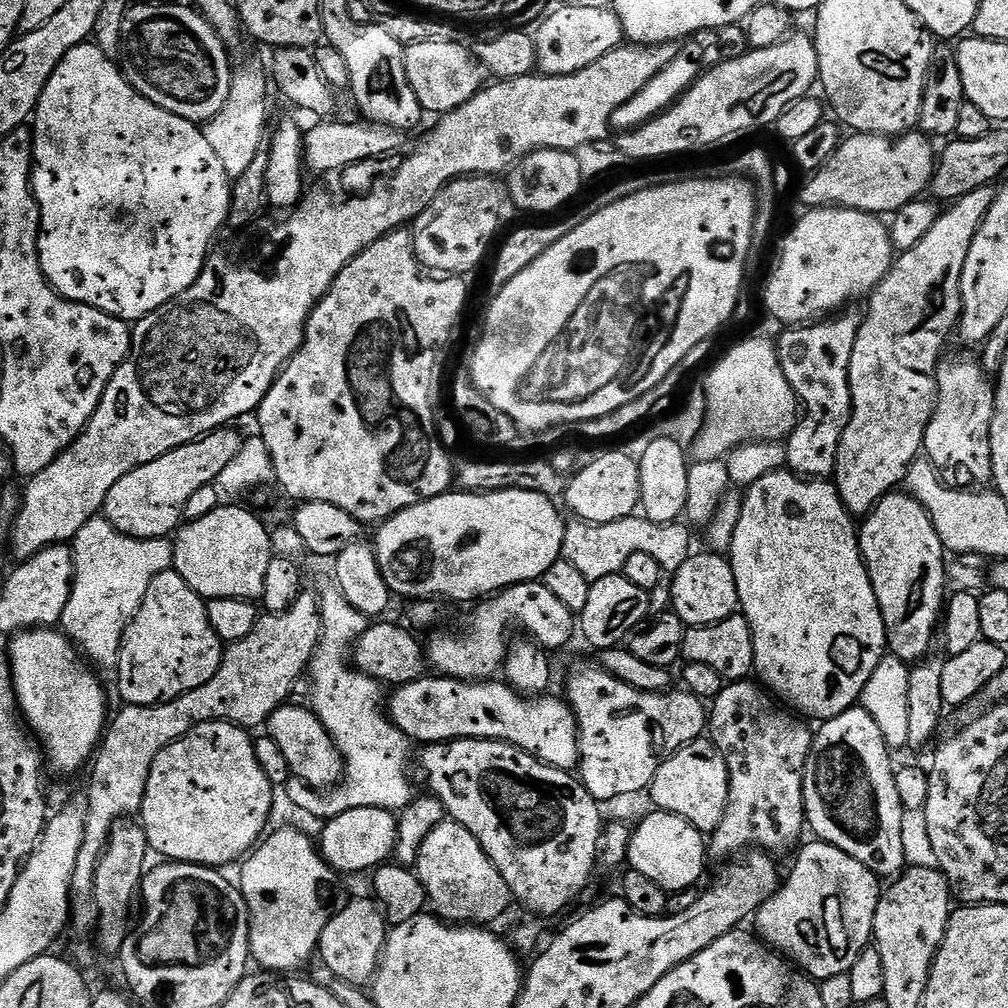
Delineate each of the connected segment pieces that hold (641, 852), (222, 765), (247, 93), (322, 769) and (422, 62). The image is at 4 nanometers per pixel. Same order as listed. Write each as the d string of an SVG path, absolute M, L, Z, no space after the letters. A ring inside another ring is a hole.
M652 810L631 833L627 863L631 871L646 874L650 882L663 888L665 893L671 894L699 885L700 875L704 872L704 852L706 856L705 833L686 822L686 818Z
M215 720L196 725L187 736L160 751L146 782L138 820L146 830L149 849L165 861L224 866L220 864L232 864L247 857L261 843L264 827L272 816L272 792L273 784L262 774L258 758L254 758L253 737L237 724Z
M237 67L232 73L230 94L226 98L226 106L214 114L203 125L202 131L206 142L210 142L214 154L218 154L222 166L226 166L226 174L230 178L242 175L250 162L258 158L266 144L264 127L268 124L268 88L270 92L270 76L260 68Z
M285 702L274 714L270 714L266 725L266 734L278 742L282 754L286 754L286 762L290 762L290 770L295 779L306 782L309 788L331 790L340 783L344 776L344 759L336 744L330 738L326 726L316 717L311 707Z
M418 42L417 44L407 45L404 49L404 65L406 66L406 78L410 82L410 86L414 90L414 94L418 98L420 107L425 113L443 114L445 112L453 112L458 110L458 106L462 106L466 102L470 102L470 98L474 98L485 87L486 69L479 60L476 59L473 49L463 48L460 42Z

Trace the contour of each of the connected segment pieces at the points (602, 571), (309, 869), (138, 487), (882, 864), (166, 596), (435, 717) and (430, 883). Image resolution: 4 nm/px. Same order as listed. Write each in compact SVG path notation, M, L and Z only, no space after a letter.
M640 514L605 524L588 524L584 520L573 519L564 530L562 556L570 562L570 566L575 566L587 580L591 581L621 575L626 561L633 554L650 554L658 558L665 573L675 574L693 551L692 536L688 530L690 531L690 528L687 523L655 524Z
M280 828L270 836L243 861L238 887L248 903L251 959L261 969L292 974L317 955L322 930L328 925L332 883L338 876L320 855L313 837L296 828Z
M228 426L218 428L215 432L178 446L162 454L162 458L154 458L154 462L146 462L130 470L130 474L118 478L118 482L114 482L110 489L110 494L106 494L103 519L109 520L122 534L139 540L171 537L181 527L186 502L190 502L190 497L202 490L202 486L215 485L230 458L234 458L234 454L240 449L242 436L231 432L232 430Z
M857 706L838 714L833 720L825 720L815 729L812 749L804 764L804 814L809 829L816 831L815 839L833 844L838 850L850 854L862 866L876 873L877 877L896 878L905 871L904 819L906 813L898 798L898 786L893 753L878 730L878 722L870 718L863 706Z
M174 570L158 574L142 598L138 614L126 626L115 669L125 705L165 704L190 690L198 690L218 670L224 656L222 642L210 626L208 606Z
M426 674L421 680L401 684L386 704L386 711L392 721L407 734L409 741L421 740L421 745L438 744L449 740L503 740L532 756L537 756L543 764L552 768L572 770L580 762L580 728L576 725L576 715L567 699L560 700L553 694L541 694L535 698L525 698L506 682L495 684L489 678L483 682L454 680L439 674Z
M445 822L430 830L430 838L422 842L414 871L424 883L424 894L441 921L456 926L488 926L510 905L510 893L502 874L482 850L478 838L461 824Z

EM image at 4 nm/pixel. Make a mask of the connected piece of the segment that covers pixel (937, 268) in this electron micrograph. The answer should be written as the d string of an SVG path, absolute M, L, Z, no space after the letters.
M992 186L979 188L945 207L948 209L937 215L930 234L909 252L895 257L886 278L867 301L868 317L865 315L860 321L848 371L852 417L842 430L842 442L838 442L834 473L844 509L854 518L867 516L884 496L897 491L907 481L912 464L921 455L926 426L932 417L932 407L936 405L936 365L942 359L940 351L948 331L951 328L953 331L960 323L960 279L966 266L966 254L970 254L970 242L974 242L996 193L997 189Z

